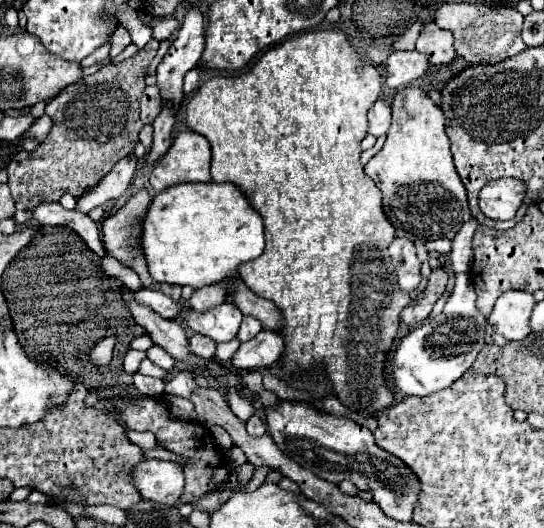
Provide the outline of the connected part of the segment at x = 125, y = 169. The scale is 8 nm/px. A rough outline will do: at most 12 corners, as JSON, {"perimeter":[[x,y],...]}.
{"perimeter":[[124,156],[102,184],[76,200],[88,214],[120,198],[136,170],[136,156]]}

